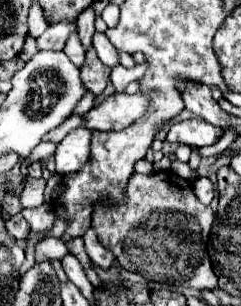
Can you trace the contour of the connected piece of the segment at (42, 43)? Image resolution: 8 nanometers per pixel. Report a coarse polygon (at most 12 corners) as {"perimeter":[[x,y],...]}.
{"perimeter":[[65,21],[53,23],[37,37],[37,47],[63,51],[77,29],[65,29]]}

